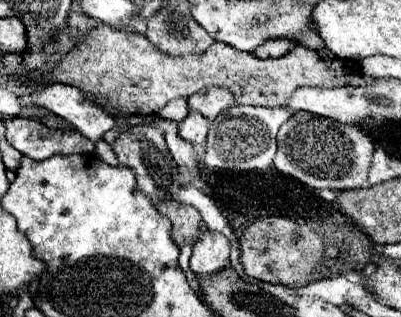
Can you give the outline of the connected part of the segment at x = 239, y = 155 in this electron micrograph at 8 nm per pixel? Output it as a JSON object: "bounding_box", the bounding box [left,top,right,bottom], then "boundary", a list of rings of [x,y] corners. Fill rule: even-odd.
{"bounding_box":[205,106,291,172],"boundary":[[[231,106],[223,110],[211,122],[211,128],[209,128],[205,168],[207,170],[233,170],[233,172],[251,172],[251,170],[269,168],[277,152],[275,136],[281,124],[285,124],[289,118],[291,118],[291,112],[287,108]]]}

